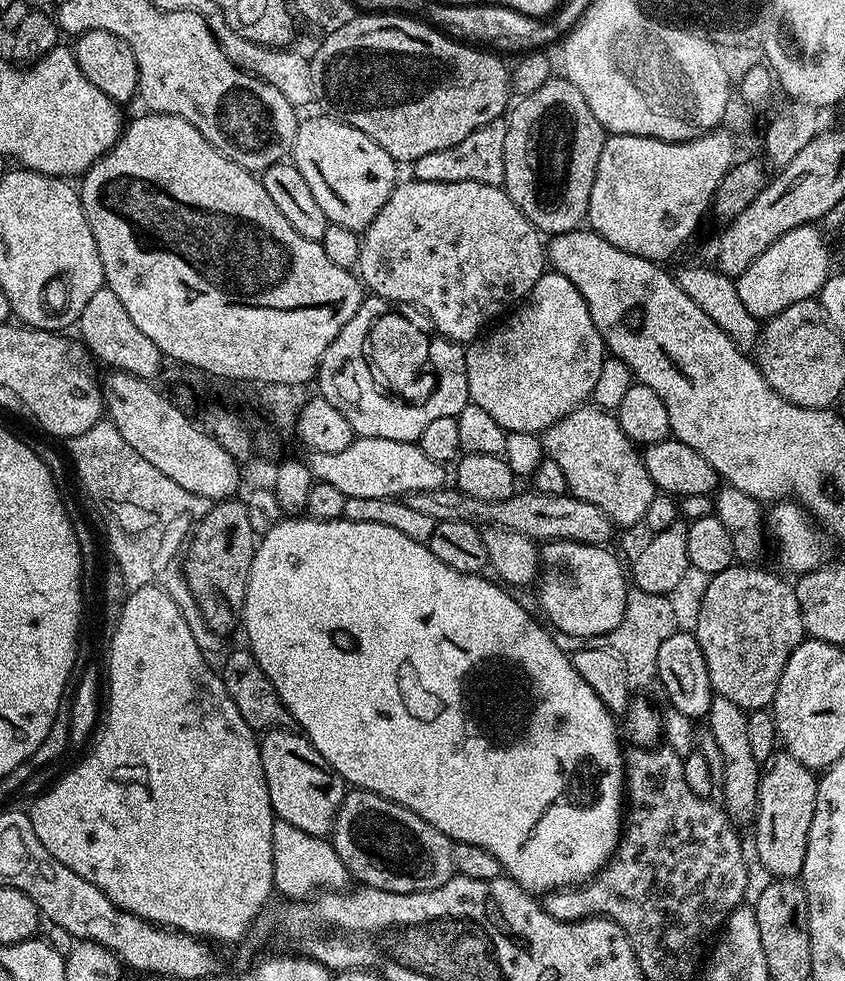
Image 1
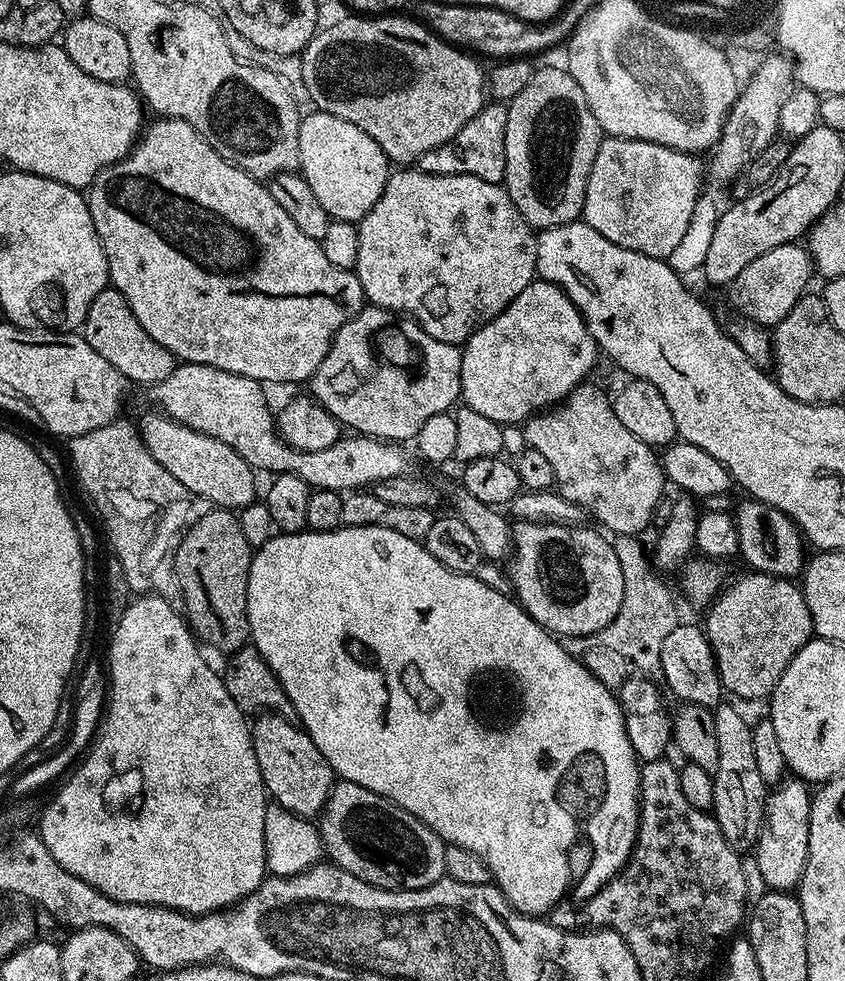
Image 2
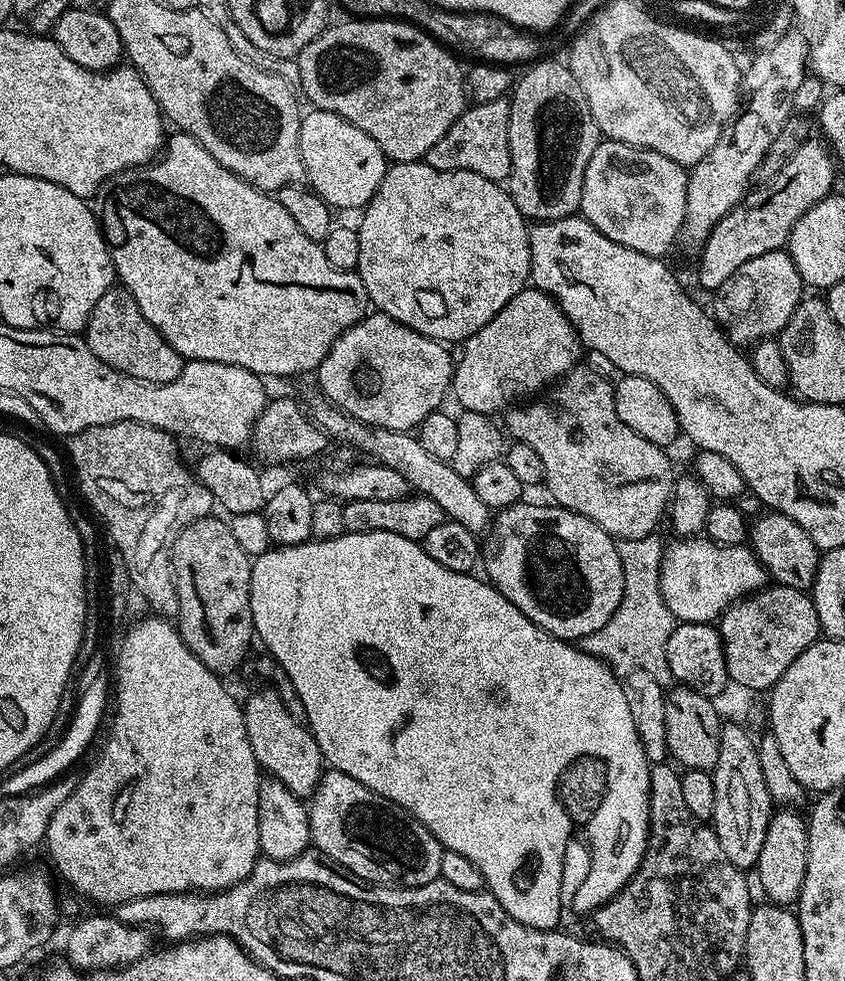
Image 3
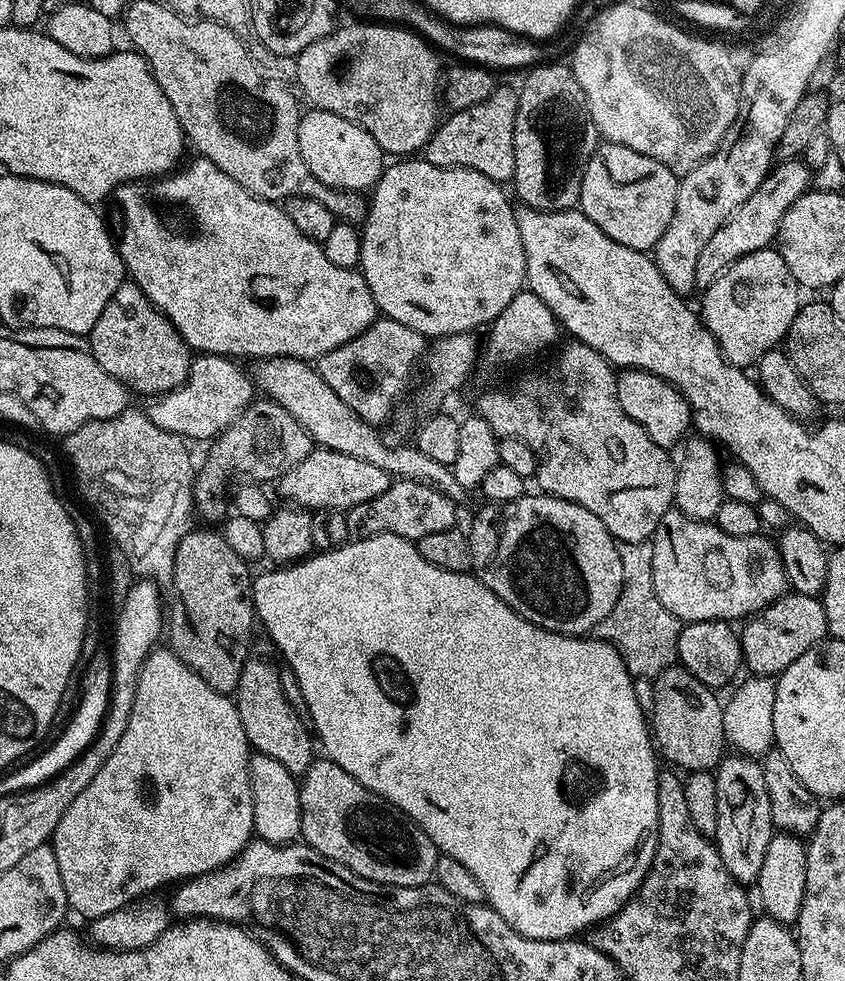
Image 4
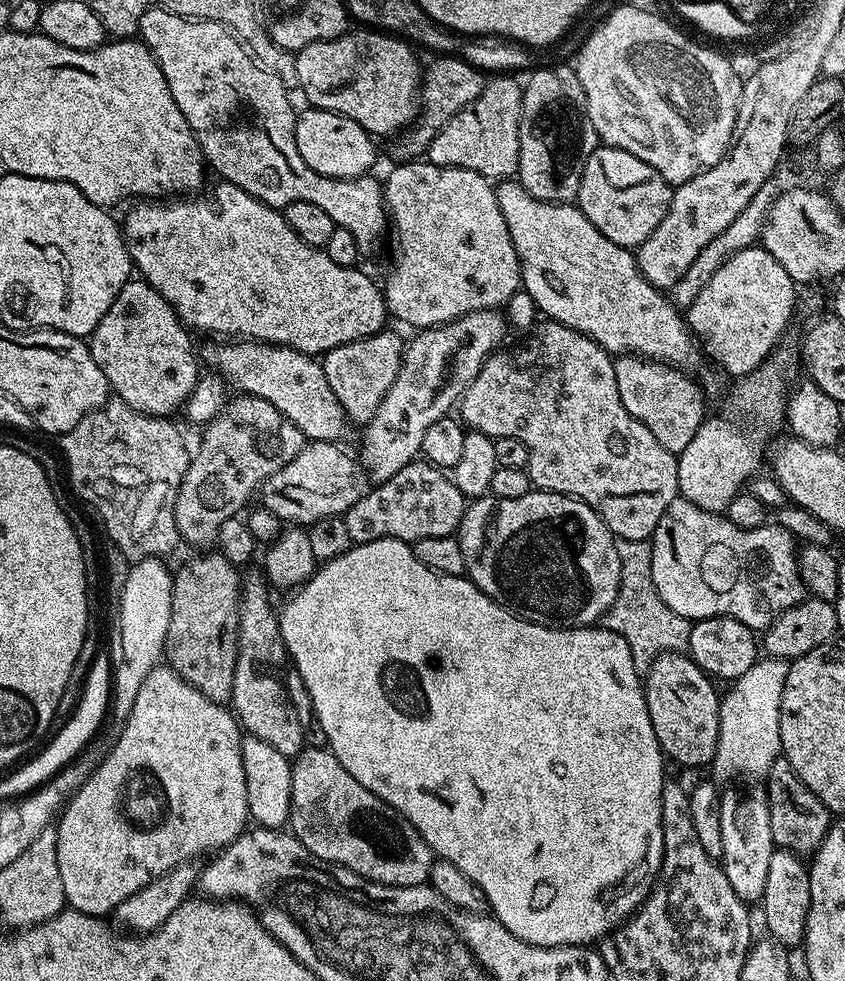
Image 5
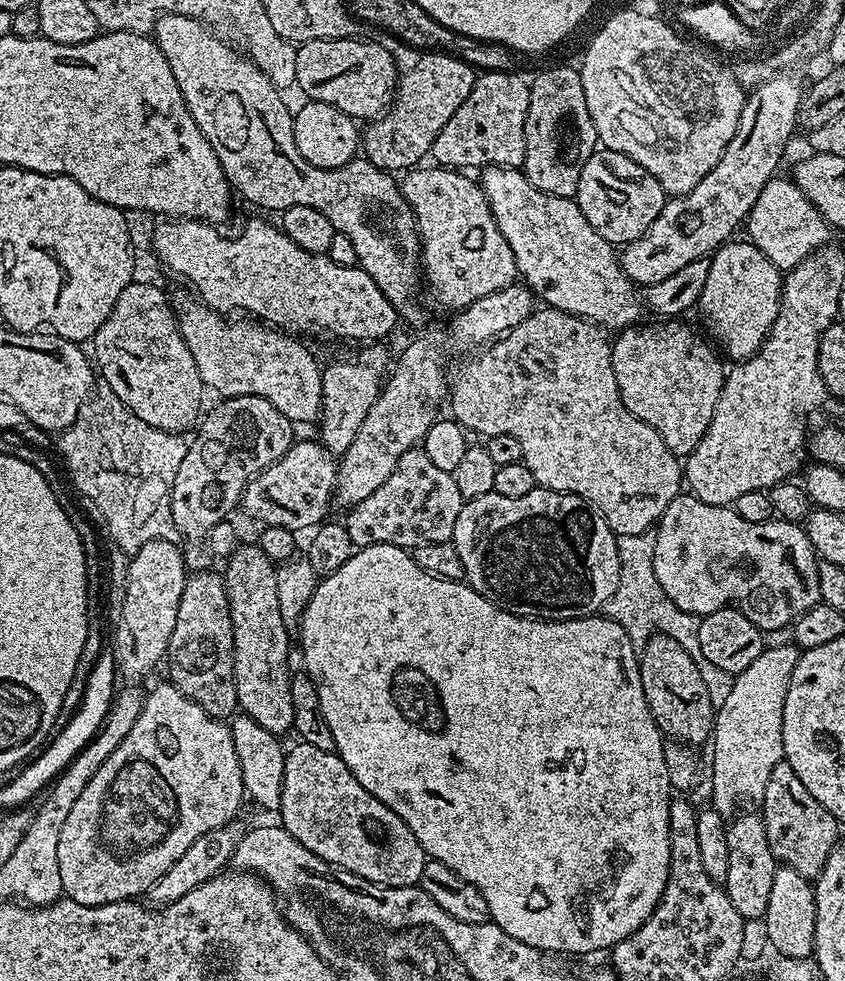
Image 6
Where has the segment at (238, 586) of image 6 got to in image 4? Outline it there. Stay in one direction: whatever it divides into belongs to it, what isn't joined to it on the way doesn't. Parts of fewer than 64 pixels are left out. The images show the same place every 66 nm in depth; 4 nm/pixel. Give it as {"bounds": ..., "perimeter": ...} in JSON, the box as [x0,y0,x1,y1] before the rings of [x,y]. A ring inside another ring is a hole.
{"bounds":[234,655,313,774],"perimeter":[[[249,655],[242,670],[240,684],[234,693],[234,699],[238,714],[242,718],[242,730],[246,730],[249,745],[256,752],[282,762],[282,766],[286,766],[286,770],[294,774],[302,774],[312,765],[313,733],[309,725],[296,713],[294,706],[290,706],[282,690],[280,668],[277,665],[272,665],[264,656]]]}

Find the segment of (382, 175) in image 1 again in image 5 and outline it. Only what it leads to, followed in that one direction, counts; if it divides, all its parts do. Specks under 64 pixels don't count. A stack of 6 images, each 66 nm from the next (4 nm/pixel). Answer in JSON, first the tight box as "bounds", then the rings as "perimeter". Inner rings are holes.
{"bounds":[296,106,376,180],"perimeter":[[[311,106],[305,107],[305,109],[305,112],[301,111],[296,117],[296,145],[298,154],[302,154],[302,162],[306,162],[306,166],[310,166],[310,170],[335,180],[352,180],[355,176],[363,176],[373,171],[372,163],[376,160],[376,148],[372,145],[373,137],[365,128],[337,112]]]}

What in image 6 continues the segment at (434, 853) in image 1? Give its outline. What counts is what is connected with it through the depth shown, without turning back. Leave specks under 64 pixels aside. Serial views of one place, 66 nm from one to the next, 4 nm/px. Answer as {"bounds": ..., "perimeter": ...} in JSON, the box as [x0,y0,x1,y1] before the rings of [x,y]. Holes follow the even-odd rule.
{"bounds":[278,742,425,888],"perimeter":[[[296,742],[293,748],[287,749],[284,757],[284,773],[282,774],[282,798],[278,809],[279,823],[290,835],[298,838],[310,854],[322,858],[335,868],[346,870],[366,882],[381,884],[384,888],[415,888],[422,878],[422,866],[425,862],[424,851],[414,838],[410,826],[394,814],[342,762],[342,758],[335,752],[318,750],[318,746],[310,746],[303,742]]]}

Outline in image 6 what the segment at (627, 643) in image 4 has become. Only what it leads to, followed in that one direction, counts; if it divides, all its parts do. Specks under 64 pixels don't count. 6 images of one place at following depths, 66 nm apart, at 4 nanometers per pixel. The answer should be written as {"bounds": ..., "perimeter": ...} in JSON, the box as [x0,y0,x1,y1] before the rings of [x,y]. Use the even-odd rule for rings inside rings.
{"bounds":[606,531,733,708],"perimeter":[[[646,531],[642,534],[617,536],[616,545],[618,546],[620,573],[618,574],[618,590],[614,590],[614,594],[608,599],[606,605],[608,619],[618,622],[618,626],[626,630],[626,634],[637,646],[643,645],[644,641],[649,640],[651,636],[662,635],[674,638],[674,642],[678,642],[678,646],[682,646],[682,650],[686,650],[686,654],[694,658],[698,666],[698,674],[702,674],[702,683],[705,684],[710,694],[712,707],[720,708],[722,702],[726,702],[726,697],[730,695],[733,673],[721,670],[718,666],[714,666],[714,662],[706,659],[706,654],[702,654],[702,646],[698,646],[700,617],[695,616],[693,612],[678,610],[678,606],[670,602],[666,590],[662,590],[654,574],[655,535],[651,531]]]}

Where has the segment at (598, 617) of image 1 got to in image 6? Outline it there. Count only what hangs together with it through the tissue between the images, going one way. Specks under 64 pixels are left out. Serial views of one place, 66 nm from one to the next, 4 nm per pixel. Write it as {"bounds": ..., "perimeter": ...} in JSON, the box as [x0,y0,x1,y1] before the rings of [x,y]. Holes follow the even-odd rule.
{"bounds":[451,487,620,620],"perimeter":[[[537,487],[530,490],[530,494],[522,494],[522,498],[505,498],[497,492],[482,494],[482,498],[465,500],[462,506],[462,514],[458,514],[458,522],[454,522],[454,534],[451,541],[462,558],[464,567],[464,580],[478,594],[482,594],[490,602],[498,607],[505,608],[515,616],[525,618],[539,618],[541,620],[573,620],[583,616],[595,616],[607,605],[608,599],[618,590],[618,574],[620,563],[618,562],[618,546],[616,545],[616,533],[610,530],[610,526],[600,517],[596,509],[591,508],[582,498],[578,498],[569,492],[555,492],[549,488]]]}

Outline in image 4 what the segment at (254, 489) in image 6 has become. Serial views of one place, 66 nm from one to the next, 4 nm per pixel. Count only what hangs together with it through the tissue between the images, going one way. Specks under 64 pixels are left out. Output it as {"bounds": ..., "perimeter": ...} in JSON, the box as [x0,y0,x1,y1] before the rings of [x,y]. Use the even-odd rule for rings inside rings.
{"bounds":[278,447,394,510],"perimeter":[[[313,447],[312,453],[298,466],[294,466],[278,481],[280,492],[285,501],[301,508],[319,510],[321,508],[335,508],[347,510],[358,506],[362,502],[370,502],[378,498],[378,494],[386,494],[386,490],[394,483],[394,478],[386,470],[362,462],[362,458],[350,458],[350,454],[331,452],[329,448]]]}

